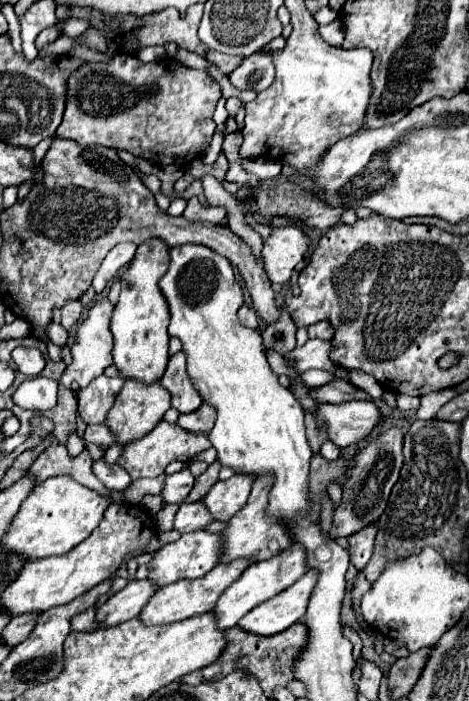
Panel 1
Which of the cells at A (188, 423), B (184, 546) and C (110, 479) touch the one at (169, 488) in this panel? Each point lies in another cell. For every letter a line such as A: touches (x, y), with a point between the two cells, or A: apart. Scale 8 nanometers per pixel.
A: apart
B: apart
C: apart

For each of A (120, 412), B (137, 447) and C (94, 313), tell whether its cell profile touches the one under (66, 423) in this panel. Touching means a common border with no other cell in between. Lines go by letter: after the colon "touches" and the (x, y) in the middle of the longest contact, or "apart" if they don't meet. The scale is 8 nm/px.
A: apart
B: apart
C: touches (64, 386)

